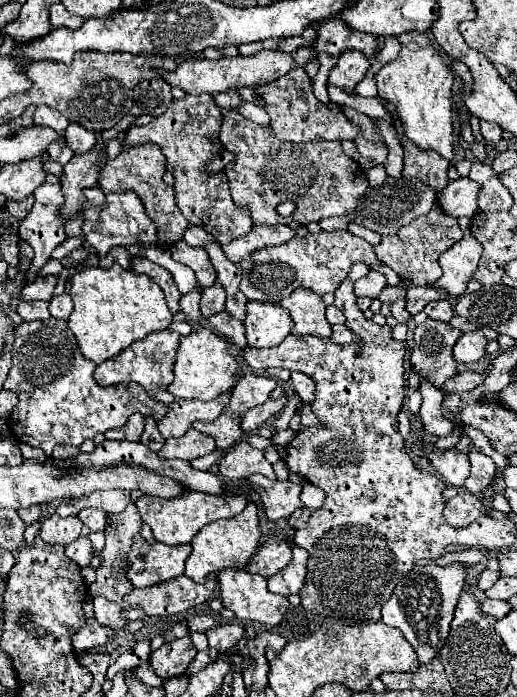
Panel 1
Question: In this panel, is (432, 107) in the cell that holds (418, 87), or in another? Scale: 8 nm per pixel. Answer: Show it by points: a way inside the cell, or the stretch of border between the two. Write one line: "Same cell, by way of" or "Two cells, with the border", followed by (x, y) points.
Same cell, by way of (424, 103)

